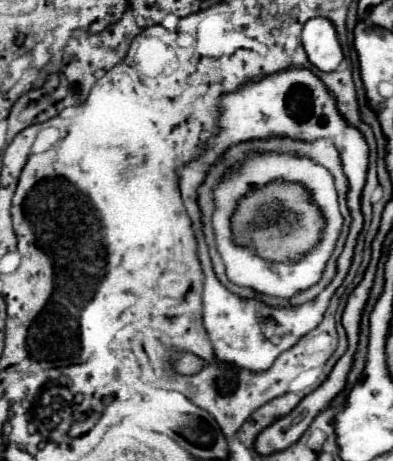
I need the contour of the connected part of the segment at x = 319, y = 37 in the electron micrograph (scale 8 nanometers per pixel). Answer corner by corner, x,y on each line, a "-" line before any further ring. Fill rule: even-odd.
311,18
303,28
303,48
309,62
321,72
337,70
343,52
337,40
335,26
327,18

